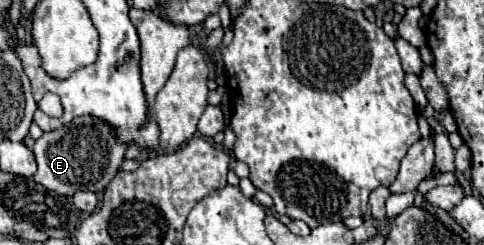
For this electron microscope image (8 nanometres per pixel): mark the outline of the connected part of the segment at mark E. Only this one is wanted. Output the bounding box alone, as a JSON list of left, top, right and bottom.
[33,119,127,195]

